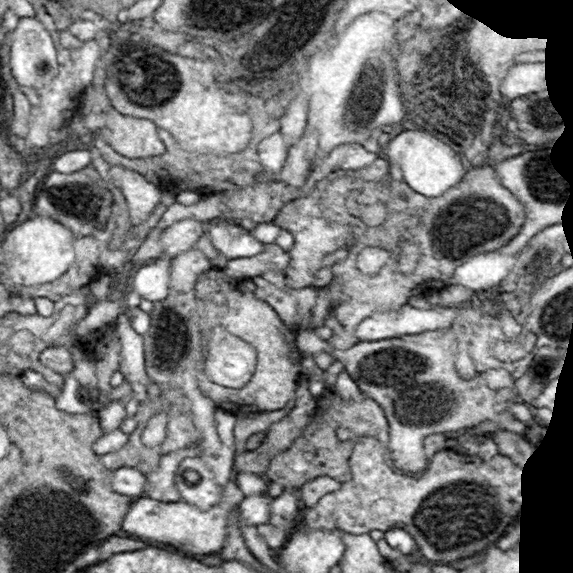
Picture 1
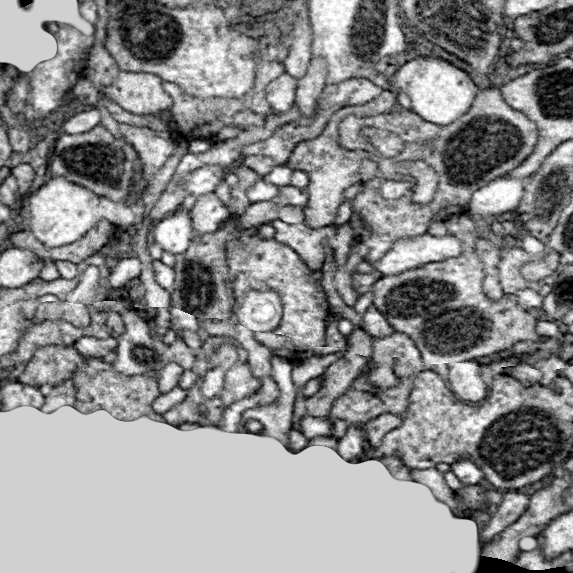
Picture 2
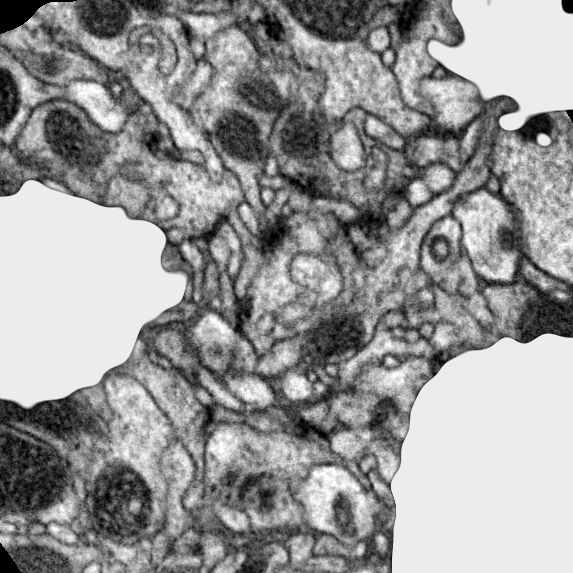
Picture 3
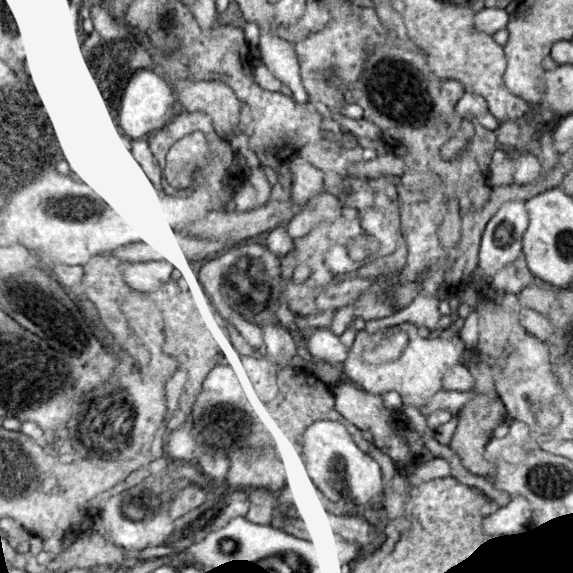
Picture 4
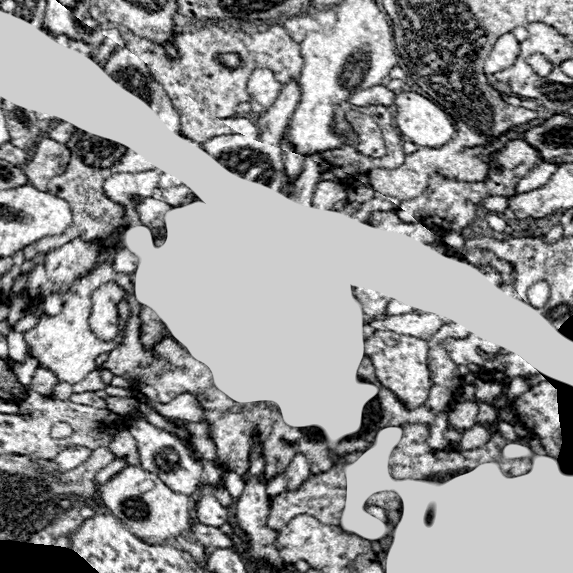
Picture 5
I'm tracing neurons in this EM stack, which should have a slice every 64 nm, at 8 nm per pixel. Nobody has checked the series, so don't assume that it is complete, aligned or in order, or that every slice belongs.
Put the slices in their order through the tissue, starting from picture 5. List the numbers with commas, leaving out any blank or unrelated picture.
5, 4, 3, 1, 2

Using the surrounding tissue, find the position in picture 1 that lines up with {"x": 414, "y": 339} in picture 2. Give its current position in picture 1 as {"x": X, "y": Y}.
{"x": 383, "y": 408}

